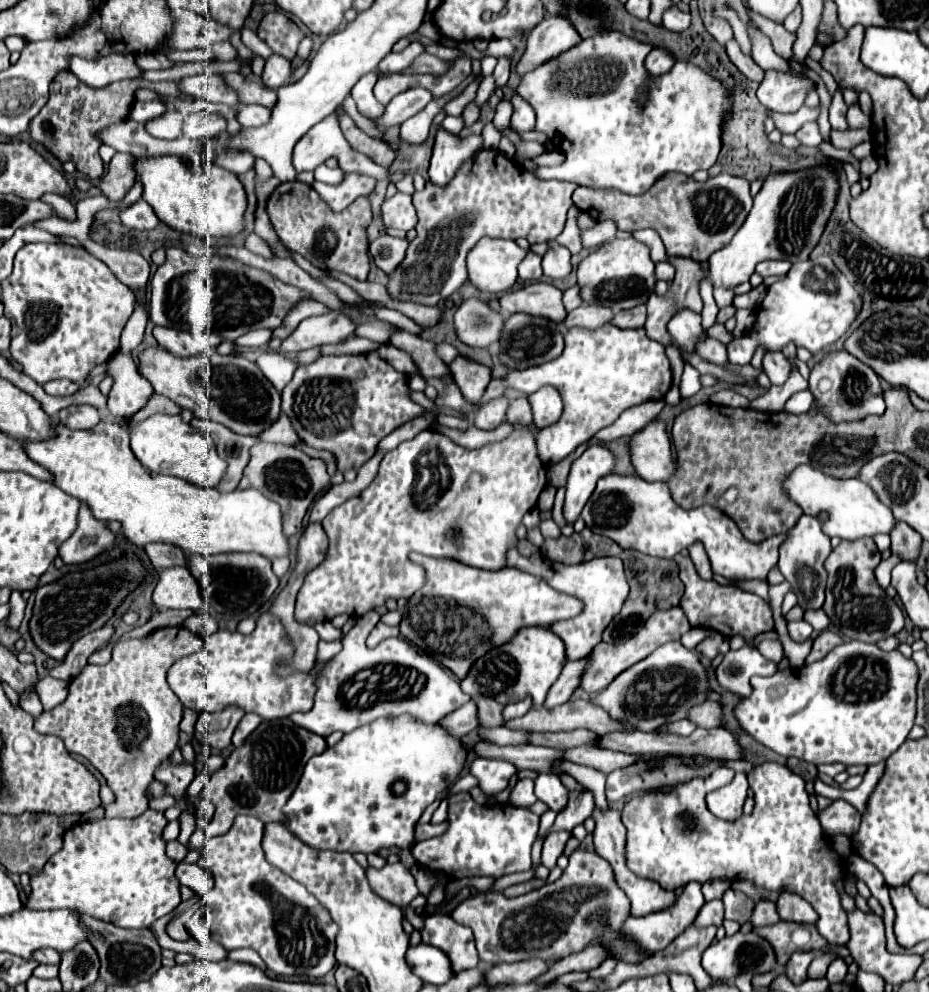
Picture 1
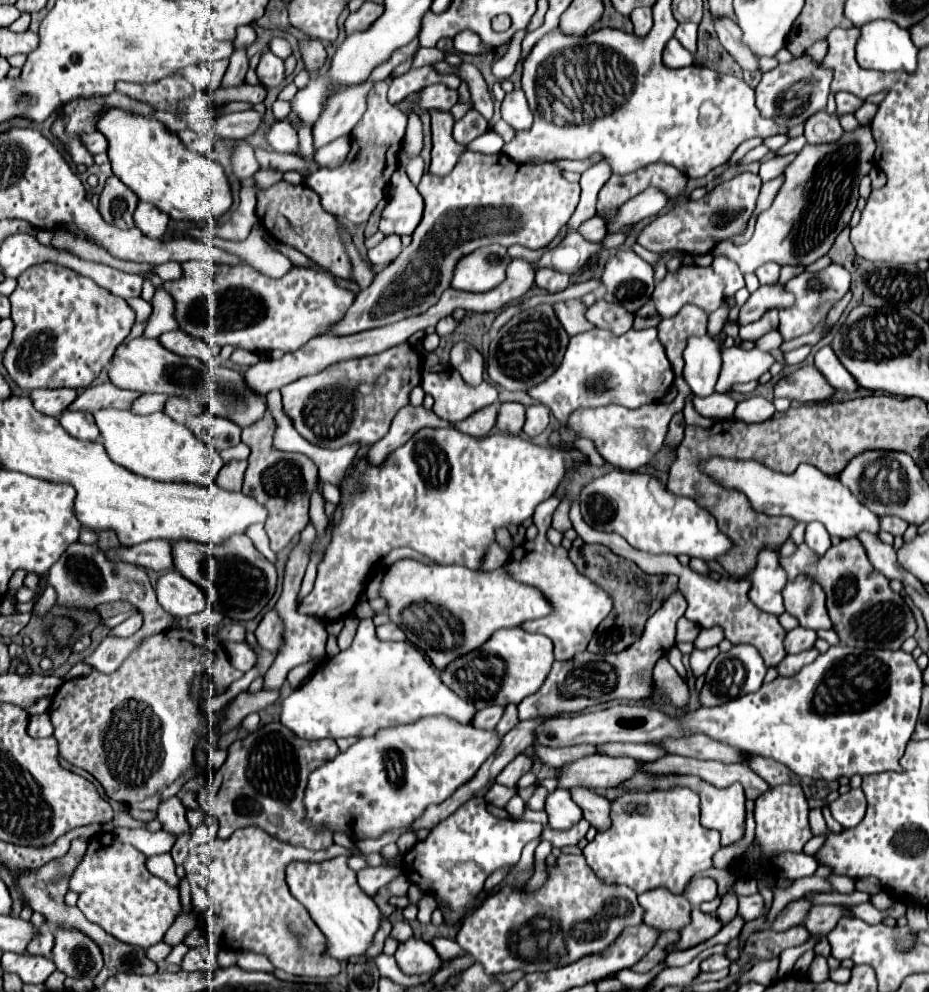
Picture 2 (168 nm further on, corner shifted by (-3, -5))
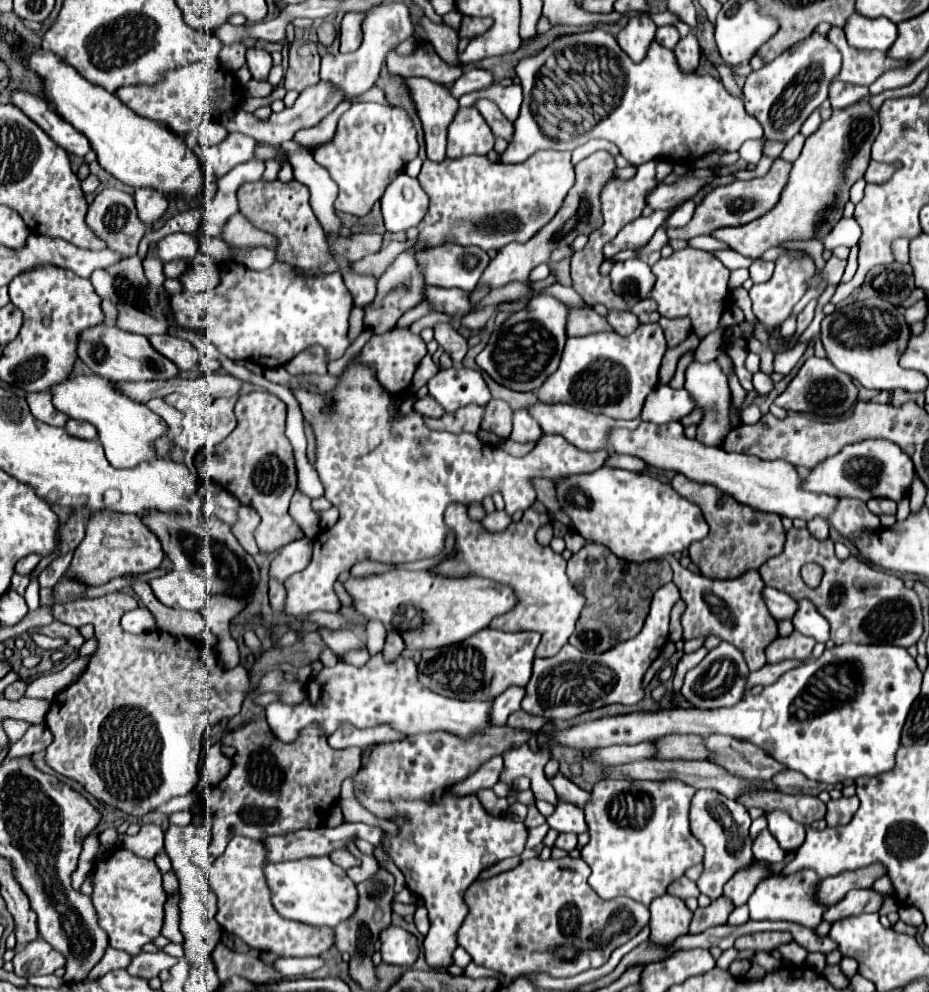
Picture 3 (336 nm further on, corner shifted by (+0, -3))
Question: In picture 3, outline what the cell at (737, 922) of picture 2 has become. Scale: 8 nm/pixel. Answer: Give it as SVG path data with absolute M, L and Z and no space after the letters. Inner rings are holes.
M742 905L742 907L736 907L736 909L730 913L728 923L730 923L730 925L742 925L742 923L746 923L748 919L750 919L750 917L748 917L748 907Z

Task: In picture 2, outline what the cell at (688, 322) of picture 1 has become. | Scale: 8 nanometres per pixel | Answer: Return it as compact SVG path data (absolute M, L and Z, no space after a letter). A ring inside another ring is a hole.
M709 335L691 337L683 357L685 357L683 377L689 383L691 391L699 397L713 395L723 365L721 351L715 345L715 341Z

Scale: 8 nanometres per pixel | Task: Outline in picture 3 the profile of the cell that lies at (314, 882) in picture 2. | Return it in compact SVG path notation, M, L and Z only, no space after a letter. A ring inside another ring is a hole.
M330 857L270 863L270 867L266 867L266 881L272 889L272 905L276 911L286 919L302 921L312 927L336 929L338 923L350 919L358 909L356 883L350 881L346 871L334 865Z

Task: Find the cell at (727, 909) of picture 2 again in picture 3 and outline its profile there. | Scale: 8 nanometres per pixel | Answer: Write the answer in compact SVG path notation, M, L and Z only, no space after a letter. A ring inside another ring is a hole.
M758 863L748 869L736 871L724 885L724 897L728 897L734 903L734 907L740 907L748 901L748 897L756 889L756 885L762 879L766 879L768 875L770 875L770 871L766 869L766 863Z

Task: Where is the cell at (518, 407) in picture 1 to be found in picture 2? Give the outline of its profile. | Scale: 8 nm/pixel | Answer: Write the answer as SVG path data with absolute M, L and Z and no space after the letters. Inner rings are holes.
M501 403L495 427L503 433L519 435L525 423L525 407L521 403Z

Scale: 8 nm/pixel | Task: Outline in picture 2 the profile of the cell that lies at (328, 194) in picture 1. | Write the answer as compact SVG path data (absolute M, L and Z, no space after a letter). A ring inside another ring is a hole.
M387 81L377 83L369 91L367 111L351 131L351 151L339 167L319 167L309 175L307 185L319 193L323 209L345 221L367 223L371 211L385 197L391 173L397 169L397 157L407 127L407 115L387 101Z

